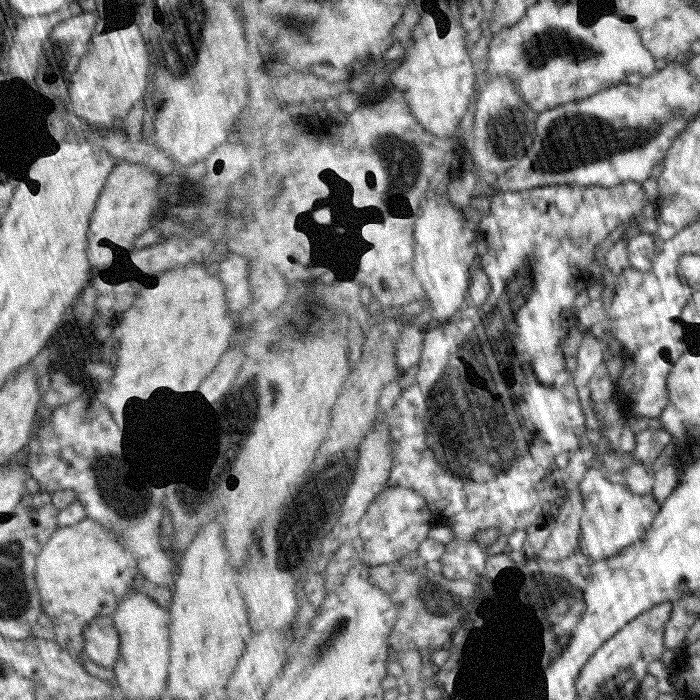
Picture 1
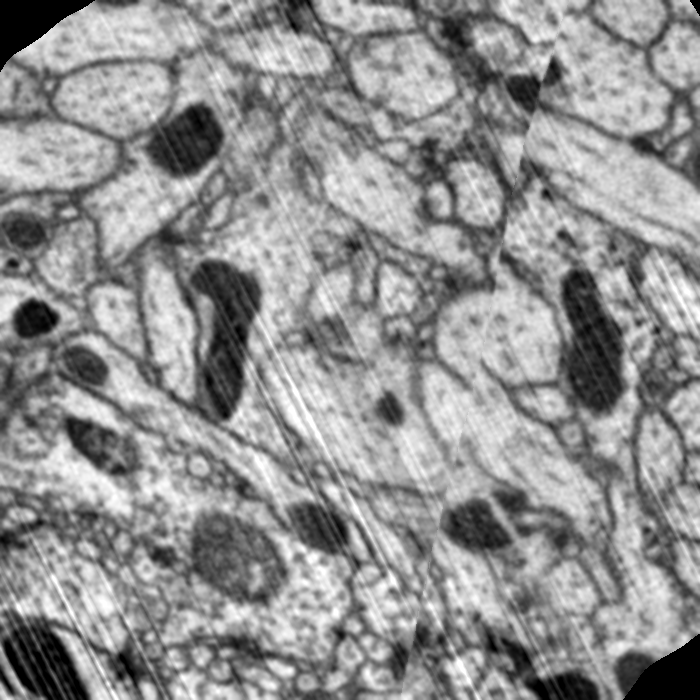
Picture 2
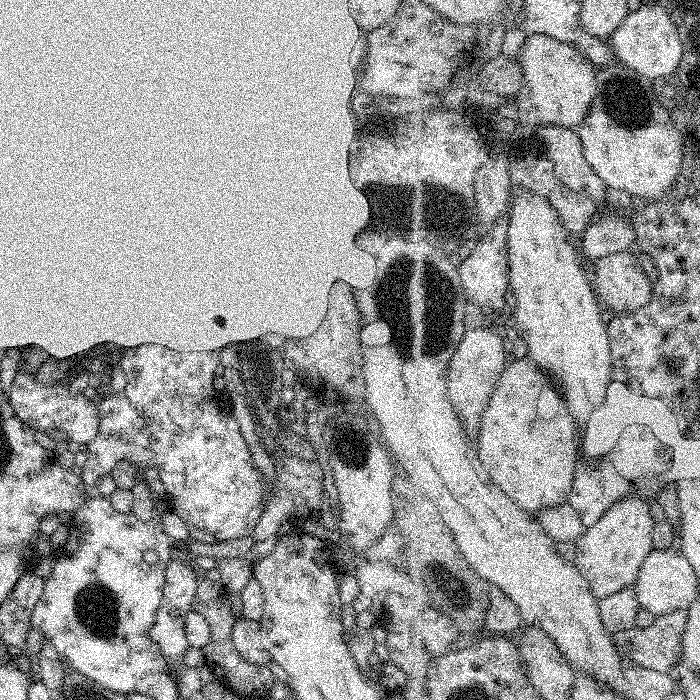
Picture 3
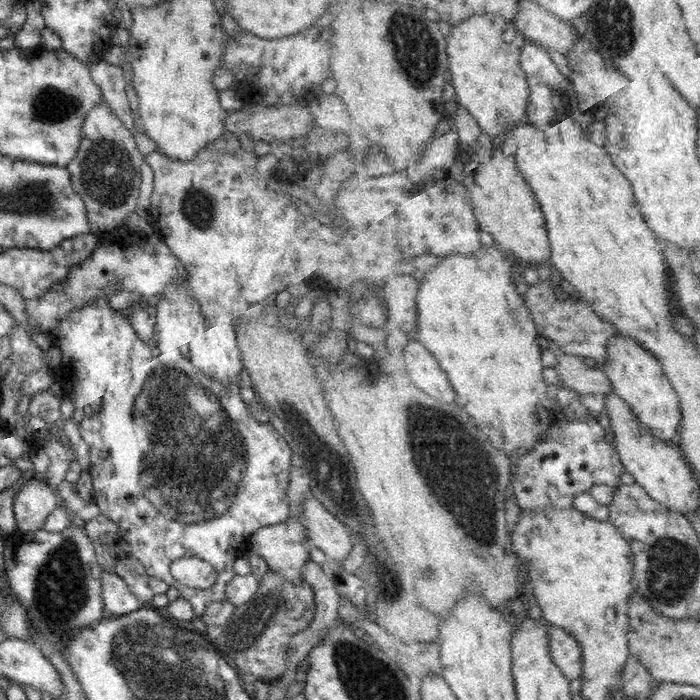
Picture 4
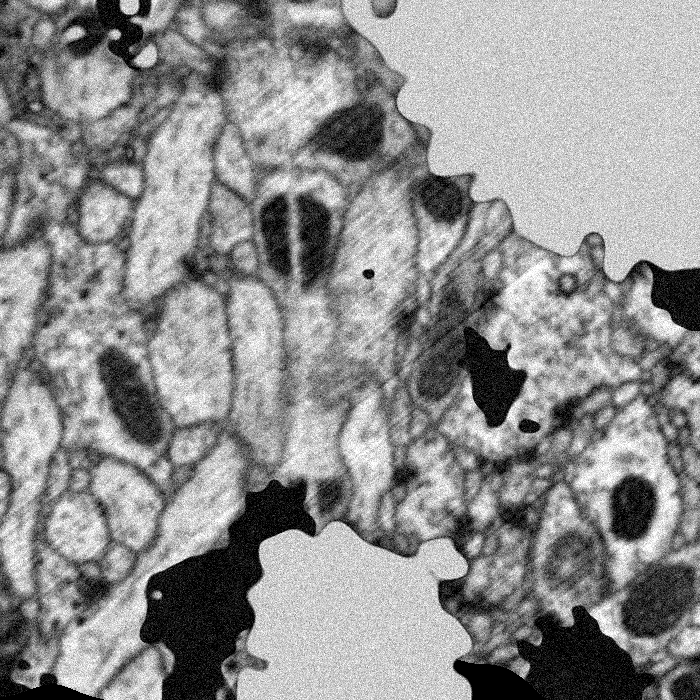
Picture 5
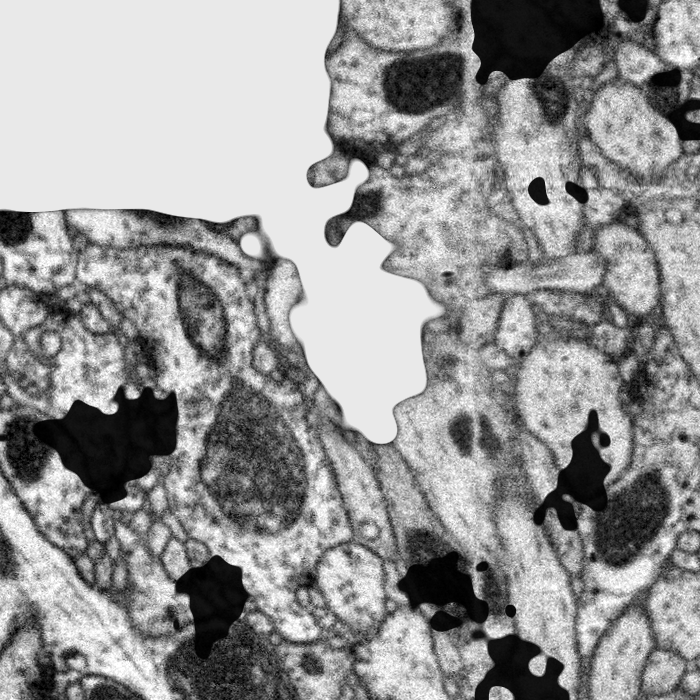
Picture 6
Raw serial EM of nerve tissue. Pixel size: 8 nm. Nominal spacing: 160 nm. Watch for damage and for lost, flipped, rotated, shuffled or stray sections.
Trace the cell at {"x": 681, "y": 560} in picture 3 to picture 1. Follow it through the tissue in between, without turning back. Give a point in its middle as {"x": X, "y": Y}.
{"x": 81, "y": 573}

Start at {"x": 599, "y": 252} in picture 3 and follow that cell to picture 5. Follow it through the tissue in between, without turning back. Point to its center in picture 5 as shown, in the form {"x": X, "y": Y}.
{"x": 125, "y": 176}

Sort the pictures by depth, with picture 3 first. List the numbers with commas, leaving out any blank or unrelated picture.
3, 5, 2, 6, 1, 4

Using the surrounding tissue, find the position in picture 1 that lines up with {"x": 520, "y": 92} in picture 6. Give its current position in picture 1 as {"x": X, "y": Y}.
{"x": 203, "y": 45}

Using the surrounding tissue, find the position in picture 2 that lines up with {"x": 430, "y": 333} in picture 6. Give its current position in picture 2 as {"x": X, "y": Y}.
{"x": 318, "y": 351}

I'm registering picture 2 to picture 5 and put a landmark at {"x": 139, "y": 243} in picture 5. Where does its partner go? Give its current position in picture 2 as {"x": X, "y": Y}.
{"x": 485, "y": 245}

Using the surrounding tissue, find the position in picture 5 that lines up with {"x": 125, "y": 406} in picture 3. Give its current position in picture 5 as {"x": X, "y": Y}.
{"x": 592, "y": 315}

